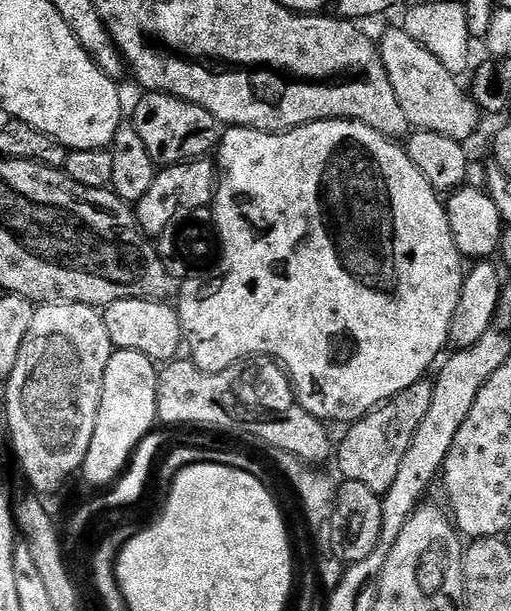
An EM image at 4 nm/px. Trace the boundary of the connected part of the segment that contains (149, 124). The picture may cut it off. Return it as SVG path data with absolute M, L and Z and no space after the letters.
M167 93L141 94L138 106L134 109L132 124L134 130L144 139L144 147L148 147L148 155L152 155L155 166L165 167L178 165L182 161L202 159L206 152L213 150L220 140L220 123L204 107L196 107L196 103L188 103L179 97Z

